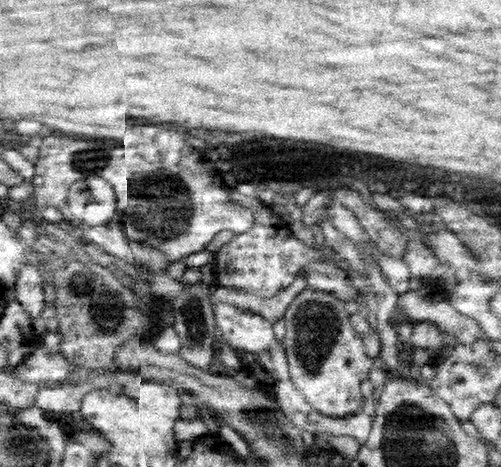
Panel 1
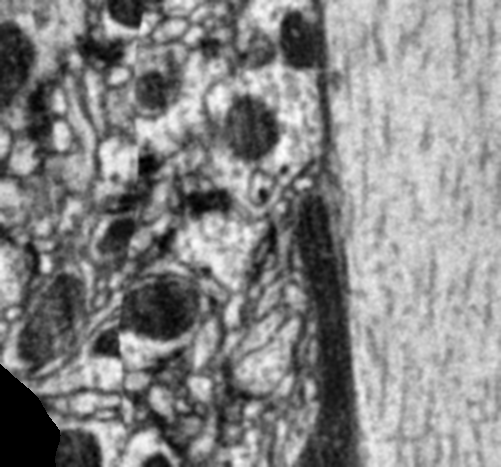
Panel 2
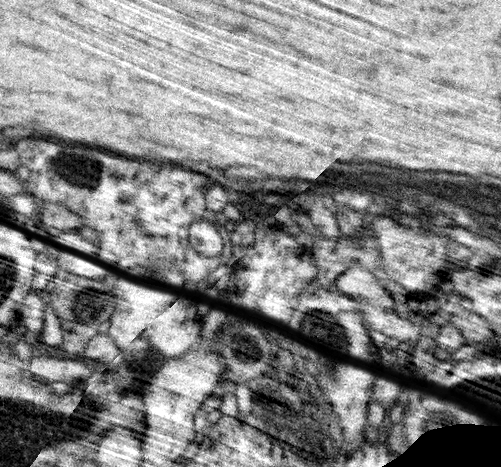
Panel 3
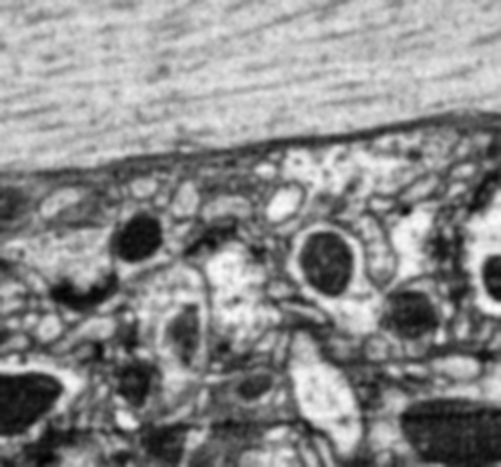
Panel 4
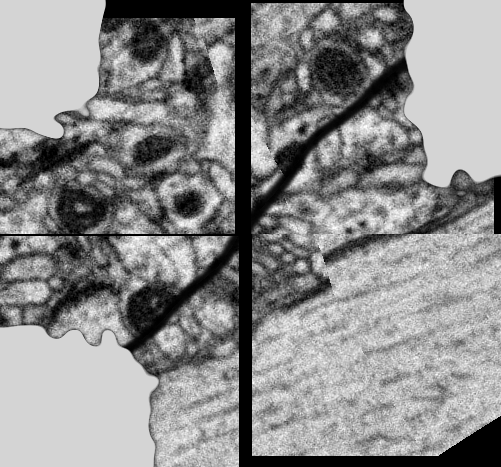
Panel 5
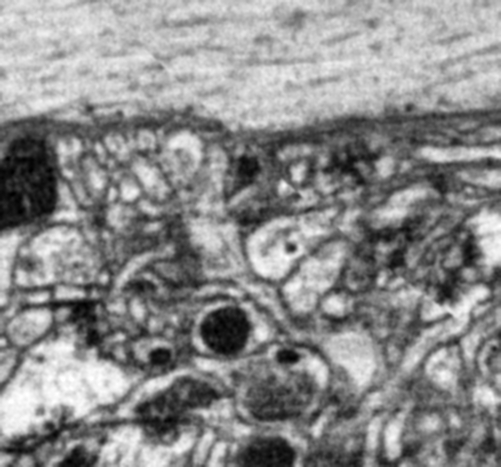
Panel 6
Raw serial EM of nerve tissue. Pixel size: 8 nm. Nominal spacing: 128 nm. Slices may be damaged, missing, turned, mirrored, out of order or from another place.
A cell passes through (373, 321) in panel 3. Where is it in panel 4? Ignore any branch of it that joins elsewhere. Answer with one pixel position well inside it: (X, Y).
(97, 329)

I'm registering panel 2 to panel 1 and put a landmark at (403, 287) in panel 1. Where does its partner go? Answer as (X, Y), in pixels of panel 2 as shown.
(222, 385)

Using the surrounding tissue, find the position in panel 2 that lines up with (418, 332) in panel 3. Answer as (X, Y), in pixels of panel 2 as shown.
(198, 400)

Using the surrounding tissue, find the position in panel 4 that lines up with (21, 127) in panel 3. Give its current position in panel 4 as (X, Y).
(467, 110)

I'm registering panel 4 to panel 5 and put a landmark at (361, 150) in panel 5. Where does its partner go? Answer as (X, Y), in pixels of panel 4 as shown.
(397, 217)

